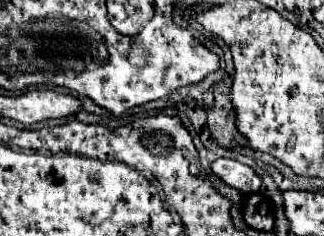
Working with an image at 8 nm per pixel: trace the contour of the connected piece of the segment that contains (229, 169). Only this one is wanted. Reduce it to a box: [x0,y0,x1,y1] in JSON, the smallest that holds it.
[212,158,260,194]

